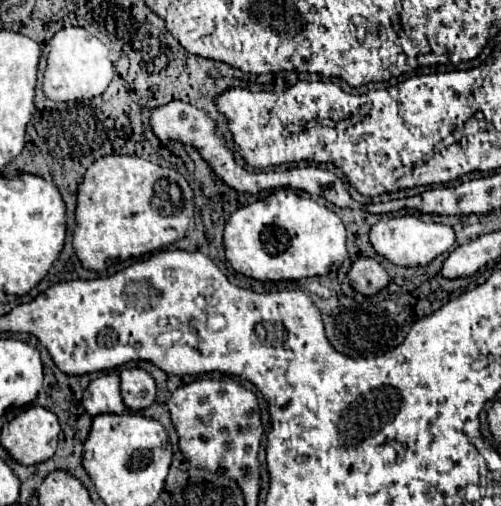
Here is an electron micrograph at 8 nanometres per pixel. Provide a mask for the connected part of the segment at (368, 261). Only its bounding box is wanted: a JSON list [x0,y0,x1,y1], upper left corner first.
[349,257,389,295]

